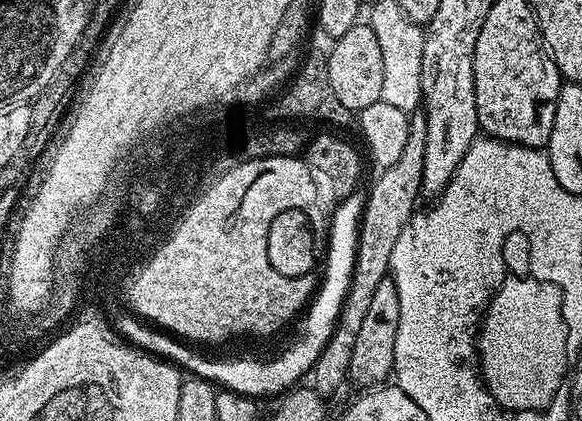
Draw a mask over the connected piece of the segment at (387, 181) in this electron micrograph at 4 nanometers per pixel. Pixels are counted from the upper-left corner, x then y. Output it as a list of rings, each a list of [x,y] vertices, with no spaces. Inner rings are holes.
[[[416,112],[408,119],[406,148],[402,148],[402,156],[398,156],[398,160],[394,164],[390,164],[390,168],[381,170],[375,175],[377,177],[376,183],[373,184],[372,191],[370,189],[367,191],[364,199],[364,214],[360,218],[360,235],[358,236],[358,244],[356,245],[356,259],[354,260],[354,268],[352,269],[352,279],[348,285],[348,291],[344,297],[344,303],[340,309],[340,315],[336,321],[334,332],[330,336],[326,348],[322,348],[322,356],[318,356],[318,360],[312,366],[310,385],[319,394],[331,396],[348,378],[350,356],[354,356],[354,343],[357,340],[362,319],[366,317],[366,308],[370,305],[370,299],[374,296],[374,291],[378,288],[378,284],[384,277],[389,275],[388,265],[390,264],[390,252],[394,252],[394,244],[398,241],[398,235],[400,235],[402,228],[410,221],[414,211],[417,209],[418,203],[416,203],[416,197],[419,199],[422,194],[420,181],[422,180],[422,160],[425,154],[426,116],[423,112]]]

